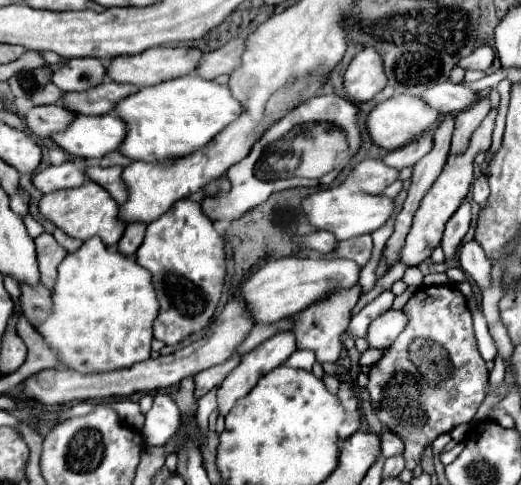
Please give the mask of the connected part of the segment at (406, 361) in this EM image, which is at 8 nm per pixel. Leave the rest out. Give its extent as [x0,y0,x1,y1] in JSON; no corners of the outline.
[367,285,489,469]

